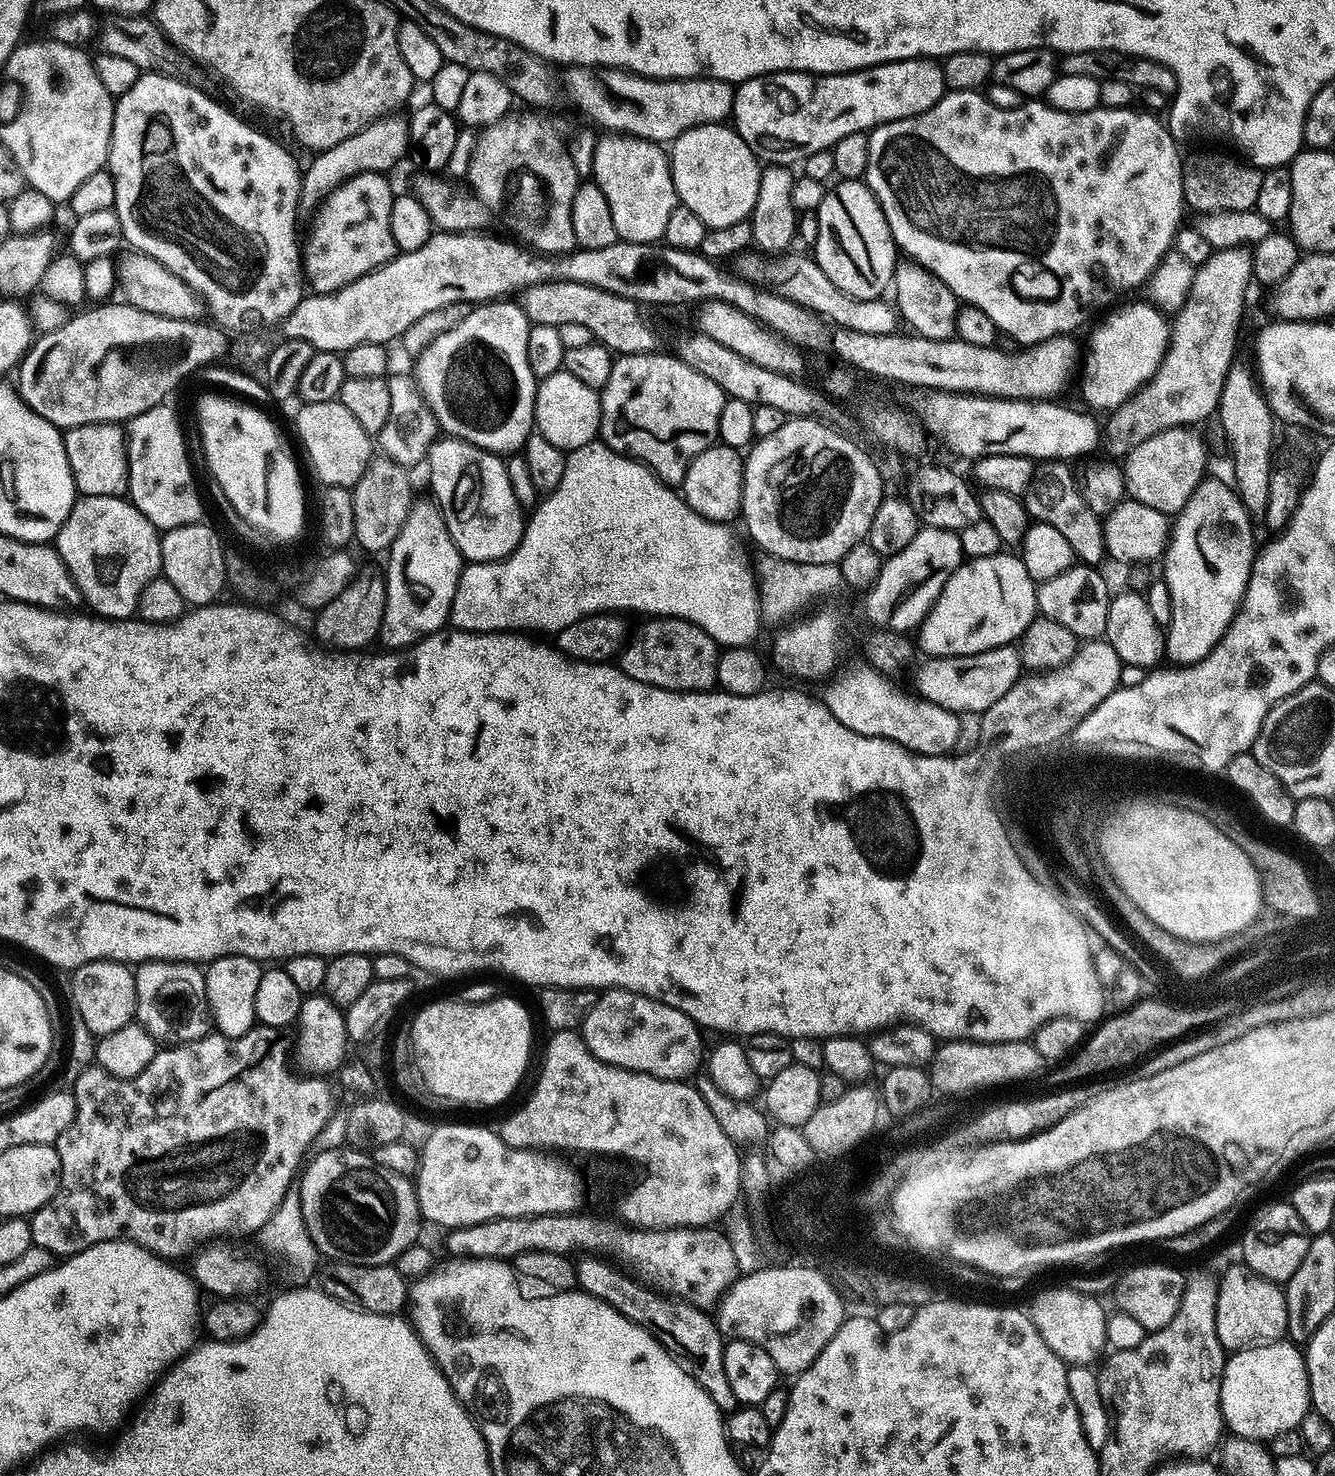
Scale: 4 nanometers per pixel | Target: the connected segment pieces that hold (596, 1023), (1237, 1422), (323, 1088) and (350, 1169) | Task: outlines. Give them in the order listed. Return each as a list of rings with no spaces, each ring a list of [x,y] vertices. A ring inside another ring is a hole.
[[[611,987],[597,995],[594,1006],[584,1019],[582,1035],[586,1046],[602,1062],[625,1068],[631,1072],[650,1074],[654,1078],[663,1080],[687,1081],[697,1071],[695,1068],[699,1064],[701,1067],[702,1057],[706,1052],[706,1047],[704,1048],[703,1042],[700,1041],[702,1034],[698,1025],[686,1014],[682,1014],[682,1010],[669,1004],[663,1004],[661,1000],[652,1000],[636,992],[627,992],[624,988]]]
[[[1281,1338],[1241,1348],[1225,1359],[1220,1405],[1231,1435],[1271,1442],[1278,1434],[1299,1429],[1302,1418],[1310,1411],[1310,1397],[1306,1356],[1295,1347],[1299,1348]]]
[[[253,1030],[233,1037],[209,1034],[200,1040],[191,1040],[188,1044],[165,1047],[157,1051],[150,1066],[146,1066],[142,1074],[129,1080],[111,1076],[106,1069],[99,1066],[89,1066],[82,1070],[74,1087],[74,1122],[66,1126],[66,1130],[56,1139],[54,1145],[60,1159],[60,1185],[54,1198],[50,1198],[46,1206],[33,1212],[30,1217],[33,1245],[42,1250],[50,1250],[53,1257],[67,1258],[98,1242],[132,1240],[161,1258],[174,1258],[172,1256],[188,1251],[198,1240],[208,1242],[213,1238],[224,1238],[227,1237],[224,1236],[227,1232],[259,1233],[274,1214],[274,1210],[278,1210],[282,1198],[286,1198],[286,1190],[294,1187],[294,1181],[309,1155],[308,1147],[311,1149],[315,1145],[318,1134],[334,1111],[332,1088],[324,1081],[325,1077],[320,1074],[295,1076],[288,1069],[288,1060],[283,1056],[283,1042],[276,1040],[268,1048],[268,1040],[263,1036],[265,1033],[259,1031]]]
[[[341,1146],[317,1151],[315,1153],[317,1156],[314,1157],[315,1155],[313,1155],[303,1165],[302,1175],[298,1180],[298,1187],[300,1190],[300,1201],[302,1202],[302,1218],[306,1222],[306,1230],[314,1242],[317,1253],[321,1257],[329,1256],[329,1261],[346,1264],[392,1264],[398,1258],[398,1254],[402,1254],[402,1250],[406,1250],[410,1245],[417,1243],[421,1239],[420,1224],[422,1225],[422,1217],[413,1181],[407,1176],[394,1174],[394,1170],[386,1170],[386,1166],[378,1166],[372,1161],[372,1157],[367,1151],[352,1150],[356,1152],[347,1152],[346,1149],[347,1147]]]

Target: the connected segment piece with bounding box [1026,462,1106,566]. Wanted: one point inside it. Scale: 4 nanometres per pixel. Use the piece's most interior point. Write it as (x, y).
(1055, 498)

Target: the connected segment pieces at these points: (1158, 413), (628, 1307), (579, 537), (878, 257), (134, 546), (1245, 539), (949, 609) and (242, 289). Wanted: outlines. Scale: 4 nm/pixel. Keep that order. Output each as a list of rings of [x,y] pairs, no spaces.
[[[1245,247],[1213,251],[1211,258],[1196,268],[1187,302],[1175,313],[1175,320],[1172,320],[1168,350],[1158,371],[1135,397],[1109,413],[1110,418],[1106,426],[1104,424],[1104,446],[1106,442],[1106,450],[1112,455],[1109,457],[1127,457],[1135,446],[1140,446],[1154,434],[1166,428],[1193,425],[1217,411],[1225,376],[1236,356],[1236,330],[1244,312],[1243,294],[1252,277],[1251,251]]]
[[[596,1254],[585,1256],[588,1256],[585,1260],[577,1259],[574,1264],[577,1285],[594,1298],[621,1312],[626,1318],[630,1318],[630,1322],[645,1328],[696,1379],[698,1386],[702,1386],[702,1390],[710,1394],[710,1398],[719,1408],[735,1409],[738,1401],[734,1398],[734,1390],[730,1390],[724,1365],[726,1340],[716,1327],[715,1319],[705,1309],[698,1308],[695,1304],[689,1304],[688,1301],[672,1294],[665,1294],[639,1279],[631,1280],[622,1269],[599,1260]]]
[[[593,442],[581,448],[575,448],[573,452],[567,453],[566,470],[562,474],[562,482],[558,482],[555,490],[547,493],[531,509],[524,525],[524,533],[516,549],[502,560],[490,560],[486,564],[468,562],[461,567],[452,603],[451,623],[463,632],[514,632],[517,634],[549,632],[549,634],[555,634],[573,624],[575,620],[581,620],[584,616],[648,612],[644,614],[652,618],[689,620],[691,624],[697,624],[720,646],[732,648],[751,645],[753,643],[751,640],[760,632],[760,620],[762,621],[758,576],[754,571],[754,564],[748,561],[743,546],[736,541],[735,534],[728,528],[731,527],[727,523],[699,516],[687,504],[679,491],[665,484],[651,468],[640,463],[639,460],[634,460],[622,452],[616,452],[603,442]]]
[[[837,179],[831,187],[825,191],[820,207],[815,211],[818,222],[815,262],[826,278],[838,286],[838,290],[859,300],[883,297],[884,291],[888,292],[893,283],[898,249],[892,240],[882,206],[863,179]]]
[[[80,496],[65,524],[58,530],[54,547],[84,595],[84,604],[92,607],[89,609],[97,617],[126,620],[137,615],[136,607],[142,590],[161,575],[160,538],[161,533],[149,522],[146,514],[138,511],[124,496]]]
[[[1211,478],[1200,481],[1194,494],[1190,494],[1186,506],[1175,517],[1168,546],[1162,557],[1162,579],[1168,584],[1172,599],[1172,616],[1166,625],[1163,655],[1167,658],[1169,656],[1173,665],[1196,664],[1206,658],[1206,654],[1214,650],[1216,643],[1232,625],[1240,603],[1244,601],[1244,591],[1252,573],[1252,561],[1258,551],[1258,544],[1252,541],[1252,524],[1248,520],[1252,521],[1250,513],[1237,493],[1229,485]]]
[[[997,554],[973,560],[965,559],[956,567],[954,574],[950,574],[946,586],[942,586],[942,594],[938,594],[932,611],[929,612],[928,617],[918,629],[920,644],[928,651],[929,657],[969,656],[991,648],[1001,648],[1003,644],[1019,641],[1030,626],[1030,622],[1036,619],[1038,615],[1036,607],[1037,581],[1030,578],[1019,555],[1004,555]]]
[[[144,72],[138,82],[134,82],[134,86],[130,86],[130,90],[126,90],[126,94],[122,94],[114,104],[114,118],[112,119],[112,141],[108,147],[108,162],[106,165],[107,171],[112,173],[114,178],[114,198],[116,199],[116,213],[122,222],[122,230],[124,231],[124,239],[137,253],[143,254],[150,259],[156,259],[161,263],[166,270],[173,272],[178,278],[185,281],[188,286],[192,287],[204,297],[207,303],[207,309],[210,311],[210,316],[219,327],[225,330],[231,328],[250,328],[254,324],[272,324],[283,321],[285,317],[290,315],[294,310],[294,306],[298,306],[298,302],[304,299],[306,295],[306,277],[302,267],[302,244],[296,241],[296,216],[300,212],[300,178],[302,175],[301,165],[296,165],[296,160],[279,144],[276,140],[271,140],[264,132],[259,132],[256,128],[251,128],[246,121],[240,116],[235,116],[230,109],[224,104],[219,104],[216,100],[211,100],[206,93],[200,88],[195,88],[192,84],[187,84],[184,80],[175,80],[175,75],[165,74],[163,72]]]

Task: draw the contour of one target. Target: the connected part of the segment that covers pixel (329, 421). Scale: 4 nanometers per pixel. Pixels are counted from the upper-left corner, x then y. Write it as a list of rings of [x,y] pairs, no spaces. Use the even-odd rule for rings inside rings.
[[[339,399],[313,404],[301,403],[299,407],[296,432],[304,443],[304,452],[308,455],[317,478],[321,480],[321,485],[349,490],[355,488],[358,478],[362,478],[366,466],[372,461],[373,437],[366,430],[362,430],[354,414],[350,414],[350,410],[346,410],[346,406],[342,406]]]

